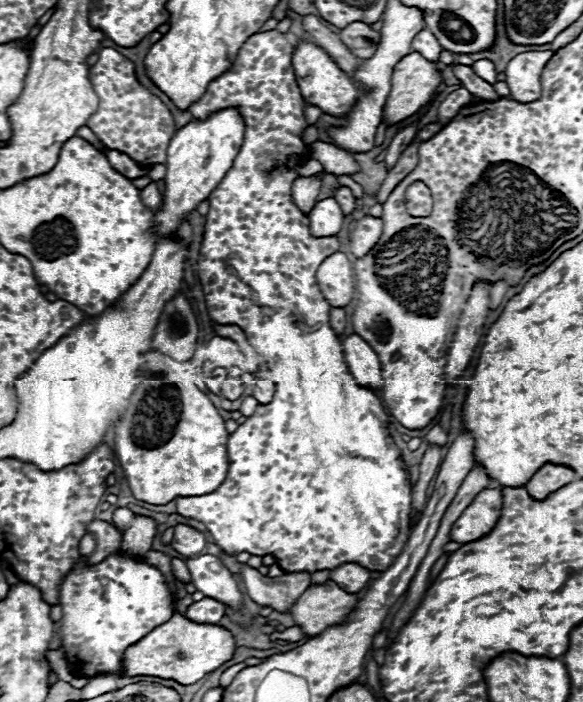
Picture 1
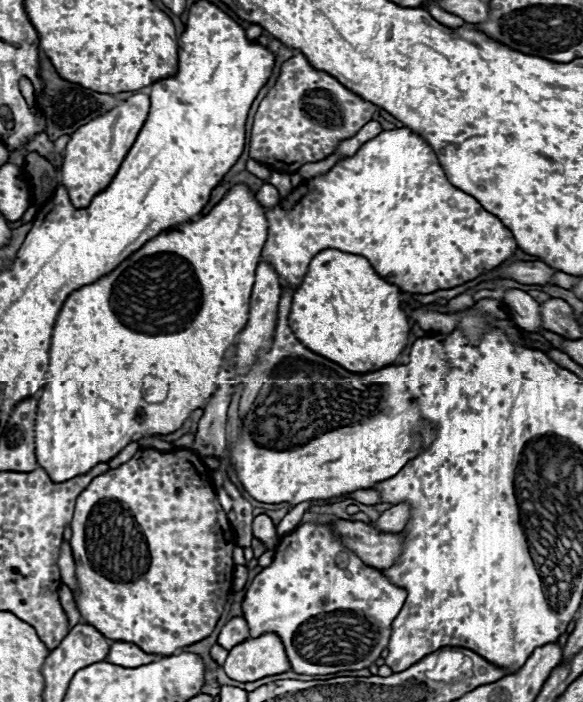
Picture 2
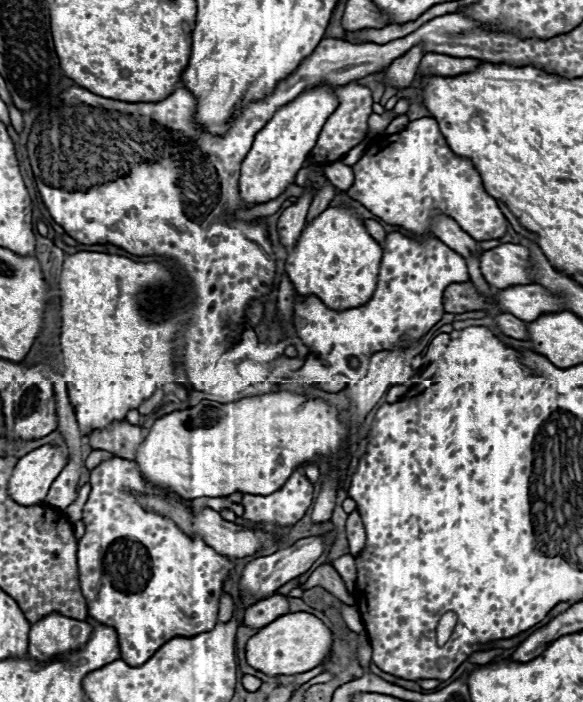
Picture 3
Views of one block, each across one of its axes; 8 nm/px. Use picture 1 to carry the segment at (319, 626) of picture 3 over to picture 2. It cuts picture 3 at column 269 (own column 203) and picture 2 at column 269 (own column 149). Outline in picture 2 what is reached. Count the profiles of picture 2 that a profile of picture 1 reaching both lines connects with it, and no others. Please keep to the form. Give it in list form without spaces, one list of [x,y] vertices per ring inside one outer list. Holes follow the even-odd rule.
[[[264,634],[264,636],[258,636],[256,640],[248,638],[242,644],[234,646],[228,652],[228,658],[226,658],[226,662],[224,662],[222,668],[224,668],[224,672],[232,680],[238,680],[238,682],[254,682],[254,680],[260,680],[264,676],[274,676],[274,674],[288,672],[290,670],[290,664],[288,664],[288,658],[286,658],[286,652],[284,652],[284,646],[280,642],[280,638],[276,634]]]

